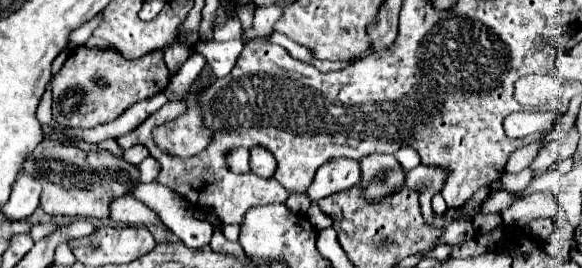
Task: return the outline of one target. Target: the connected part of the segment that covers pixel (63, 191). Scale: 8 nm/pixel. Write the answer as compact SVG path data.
M45 138L33 158L25 162L25 172L33 174L43 184L41 208L49 214L65 214L65 216L85 216L105 220L111 216L111 200L129 196L139 184L141 172L137 166L125 162L125 158L115 156L109 150L93 150L85 152L81 148L63 146L49 138Z

